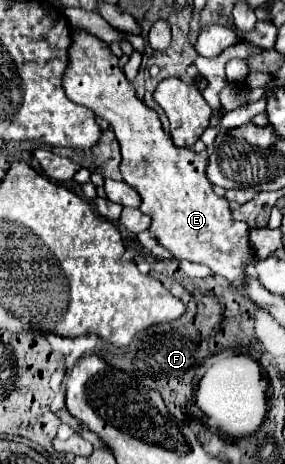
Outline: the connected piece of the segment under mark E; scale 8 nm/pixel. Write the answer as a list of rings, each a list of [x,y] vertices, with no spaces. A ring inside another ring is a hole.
[[[72,29],[70,65],[64,75],[64,91],[68,99],[92,109],[98,117],[110,121],[122,151],[122,179],[142,197],[140,211],[150,219],[150,233],[172,253],[174,259],[188,259],[212,269],[228,281],[244,283],[244,261],[252,263],[248,245],[248,225],[234,221],[228,201],[214,193],[206,177],[207,150],[194,153],[176,147],[162,131],[158,113],[136,99],[134,87],[118,67],[118,59],[108,51],[106,43],[84,29]]]

